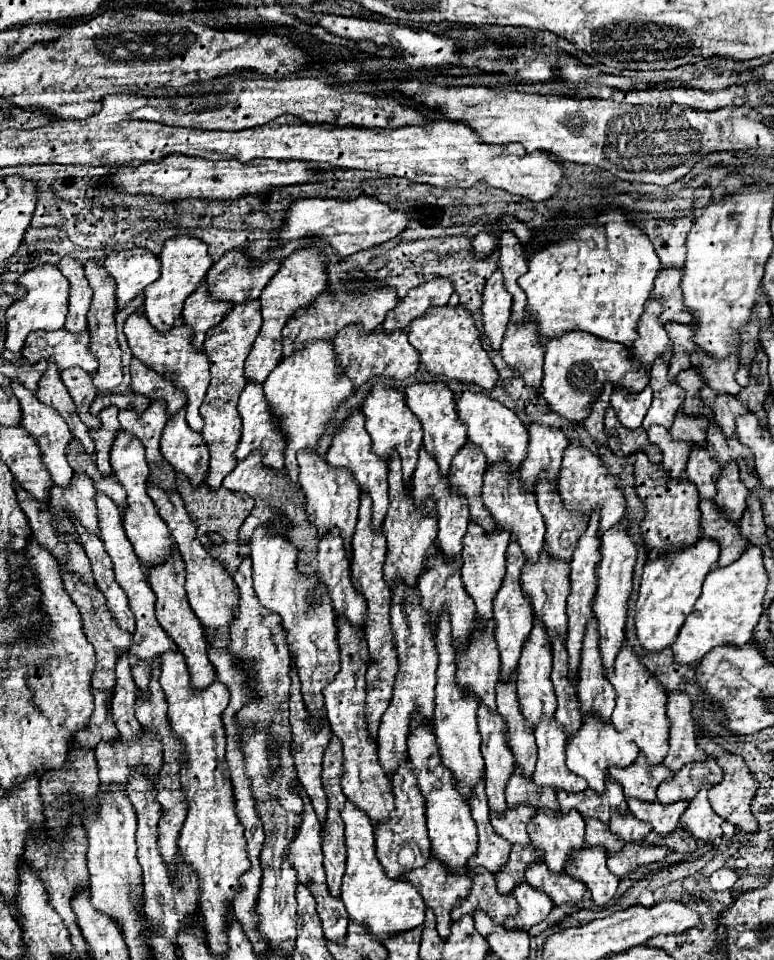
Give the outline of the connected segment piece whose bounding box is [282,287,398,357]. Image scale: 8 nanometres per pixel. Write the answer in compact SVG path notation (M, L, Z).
M366 289L364 293L328 293L324 291L316 303L310 309L302 309L288 325L282 329L282 343L284 343L284 357L290 357L292 353L304 349L308 341L332 341L340 329L348 325L358 325L366 333L372 333L376 327L380 327L386 319L386 313L396 307L396 291L394 289Z

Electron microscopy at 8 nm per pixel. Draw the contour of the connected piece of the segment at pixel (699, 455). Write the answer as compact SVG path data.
M692 445L688 467L686 467L686 479L692 481L698 489L700 499L710 499L716 495L716 481L722 473L722 467L708 455L708 449L696 449Z

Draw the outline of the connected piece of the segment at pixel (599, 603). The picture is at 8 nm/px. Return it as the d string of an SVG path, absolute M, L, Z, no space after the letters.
M620 521L620 525L616 525L616 529L612 529L612 533L604 533L604 537L600 541L602 541L602 547L600 547L602 561L596 569L596 593L592 599L592 609L594 609L594 617L598 621L602 665L604 665L604 671L610 675L614 671L614 659L624 643L624 621L626 621L628 597L632 591L632 571L634 571L634 563L636 563L636 547L634 547L634 541L628 537L626 521Z

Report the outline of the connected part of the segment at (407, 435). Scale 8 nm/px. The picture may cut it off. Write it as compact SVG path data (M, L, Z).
M376 385L370 395L366 397L362 405L362 413L366 415L366 431L372 437L372 451L384 459L390 461L392 453L398 453L402 459L402 471L404 471L404 489L412 489L412 475L418 465L418 453L422 445L422 433L420 433L420 423L416 417L412 417L412 411L408 409L404 401L404 393L396 391L386 385Z

